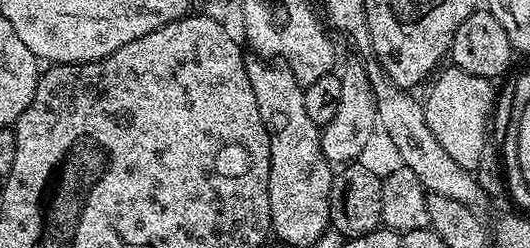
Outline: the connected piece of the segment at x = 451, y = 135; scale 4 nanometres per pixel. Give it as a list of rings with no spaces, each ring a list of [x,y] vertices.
[[[448,65],[446,69],[440,69],[430,83],[431,91],[423,102],[425,120],[429,124],[429,132],[437,136],[441,148],[449,152],[450,158],[457,160],[461,168],[475,172],[481,164],[481,152],[489,140],[487,121],[495,106],[495,90],[491,87],[494,85],[492,79],[473,76],[473,72],[465,72],[456,66]]]

